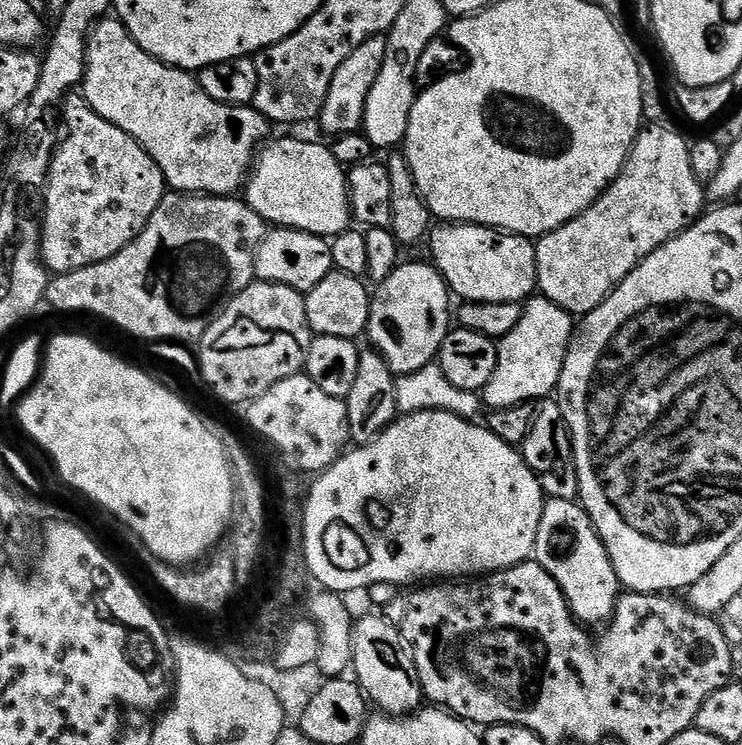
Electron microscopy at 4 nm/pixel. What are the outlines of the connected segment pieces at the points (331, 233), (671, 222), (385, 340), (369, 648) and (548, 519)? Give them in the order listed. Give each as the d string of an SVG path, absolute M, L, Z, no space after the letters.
M276 140L259 153L246 181L246 203L269 225L297 228L315 236L331 238L349 231L353 223L352 207L348 201L348 178L345 165L334 158L327 143L315 144L312 140Z
M649 123L641 127L640 134L637 136L632 148L628 151L628 161L624 164L624 169L614 178L614 182L599 198L590 205L582 214L578 214L570 222L558 226L558 230L547 232L545 236L539 237L535 241L536 246L536 283L539 295L546 297L550 302L562 306L569 314L576 318L583 318L588 313L593 312L602 301L610 295L620 283L637 268L643 260L654 250L661 248L672 236L677 236L679 232L685 232L694 221L699 220L706 208L706 188L702 181L694 174L694 166L690 166L689 141L683 140L672 128L667 128L667 123Z
M401 262L397 264L394 274L386 278L386 282L375 285L366 336L367 339L372 339L371 347L383 354L384 361L397 376L405 376L414 370L422 370L422 366L433 363L439 357L442 342L448 337L450 331L448 300L450 301L448 283L431 263Z
M372 614L376 616L364 616L355 621L352 633L354 634L354 654L352 655L352 668L354 669L354 679L360 686L360 691L373 705L376 704L381 713L387 714L393 718L398 716L407 716L419 709L422 704L422 689L418 670L414 662L414 650L406 642L403 631L396 628L388 620L383 620L383 615Z
M549 499L545 503L542 522L538 522L534 558L552 575L554 582L558 582L579 623L603 625L612 619L616 601L622 595L622 585L592 519L576 500Z

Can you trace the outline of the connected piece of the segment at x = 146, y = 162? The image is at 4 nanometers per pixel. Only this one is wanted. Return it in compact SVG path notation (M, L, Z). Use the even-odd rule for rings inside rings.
M83 95L65 99L62 120L66 131L48 172L40 226L42 263L52 274L114 258L142 234L166 194L164 175L154 158L126 130L98 115Z

